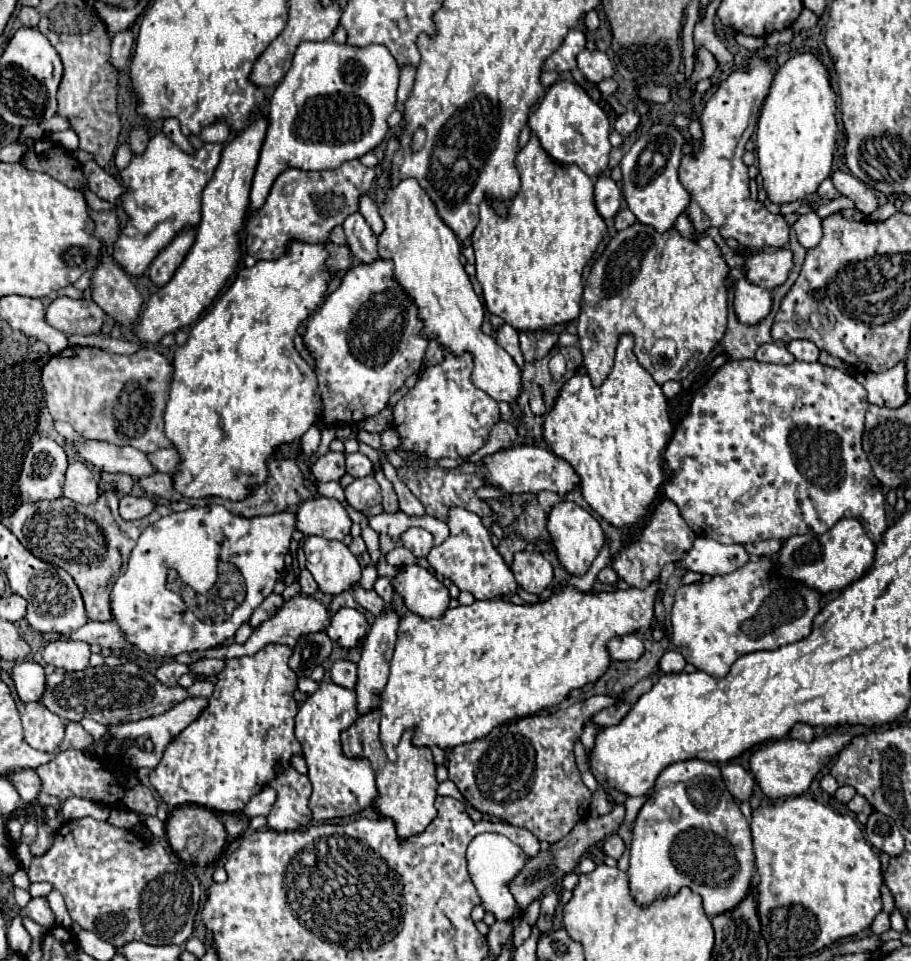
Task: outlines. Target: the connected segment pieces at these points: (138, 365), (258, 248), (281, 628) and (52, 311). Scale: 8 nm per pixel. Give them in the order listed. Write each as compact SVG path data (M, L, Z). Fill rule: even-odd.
M68 347L62 353L54 355L42 369L42 387L44 401L54 419L70 423L82 437L100 439L114 445L130 445L138 451L152 453L162 447L172 447L164 435L162 411L168 401L172 365L164 355L154 349L138 349L132 355L114 355L96 347Z
M358 159L342 163L332 171L286 169L272 185L272 191L258 211L252 211L246 223L246 251L256 259L278 259L296 239L300 243L324 245L336 225L358 211L360 195L368 193L376 181L376 169L364 167ZM286 185L294 185L292 193L284 193Z
M298 595L290 601L286 601L278 613L274 617L270 617L268 621L260 623L250 639L244 643L244 645L238 645L238 643L232 643L232 645L226 645L226 647L218 647L218 649L208 649L208 651L196 651L196 653L190 653L190 655L178 655L176 661L178 663L194 663L198 659L204 659L204 657L216 657L216 659L232 659L232 657L242 657L242 655L254 655L256 651L260 651L264 645L268 643L282 643L282 645L288 645L288 647L294 647L296 645L296 639L300 639L302 635L310 635L310 633L316 633L316 631L326 631L328 629L328 623L330 623L330 615L326 611L326 607L316 601L314 597L310 595Z
M60 297L46 309L46 321L66 335L92 335L104 323L104 311L92 299Z

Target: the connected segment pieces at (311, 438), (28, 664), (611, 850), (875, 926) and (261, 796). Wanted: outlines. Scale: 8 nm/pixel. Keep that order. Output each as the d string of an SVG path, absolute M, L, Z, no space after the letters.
M312 425L312 427L302 435L300 445L302 445L302 453L304 453L306 457L310 457L310 455L318 449L318 445L320 445L320 435L322 435L322 431L320 431L316 425Z
M18 661L12 669L12 681L24 703L38 701L44 693L44 669L34 661Z
M610 835L610 837L604 839L602 849L604 849L606 855L610 855L610 857L614 857L614 859L620 859L622 853L626 851L626 843L622 841L620 835Z
M880 911L880 913L876 915L874 923L872 923L872 931L874 931L876 935L880 935L880 933L884 933L884 931L888 931L888 929L890 929L890 919L888 919L888 913L886 913L886 911Z
M266 787L266 789L262 789L258 795L254 795L254 797L246 803L246 807L242 809L242 813L244 813L246 817L256 817L256 815L264 815L264 817L266 817L274 801L276 801L276 791Z

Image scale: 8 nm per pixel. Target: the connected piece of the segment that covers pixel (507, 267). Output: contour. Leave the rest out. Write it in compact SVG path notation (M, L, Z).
M530 137L528 145L518 153L516 169L522 185L508 205L508 215L498 217L488 203L480 205L480 223L472 233L476 279L482 285L486 309L502 317L516 331L552 331L556 325L578 319L584 265L598 249L606 233L606 223L594 207L592 179L576 165L554 165L536 137Z

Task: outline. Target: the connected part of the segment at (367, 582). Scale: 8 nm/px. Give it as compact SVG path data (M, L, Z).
M368 565L364 571L362 571L362 579L360 579L360 587L364 587L366 591L370 591L370 589L374 589L374 581L376 581L376 567L372 567L372 565Z

